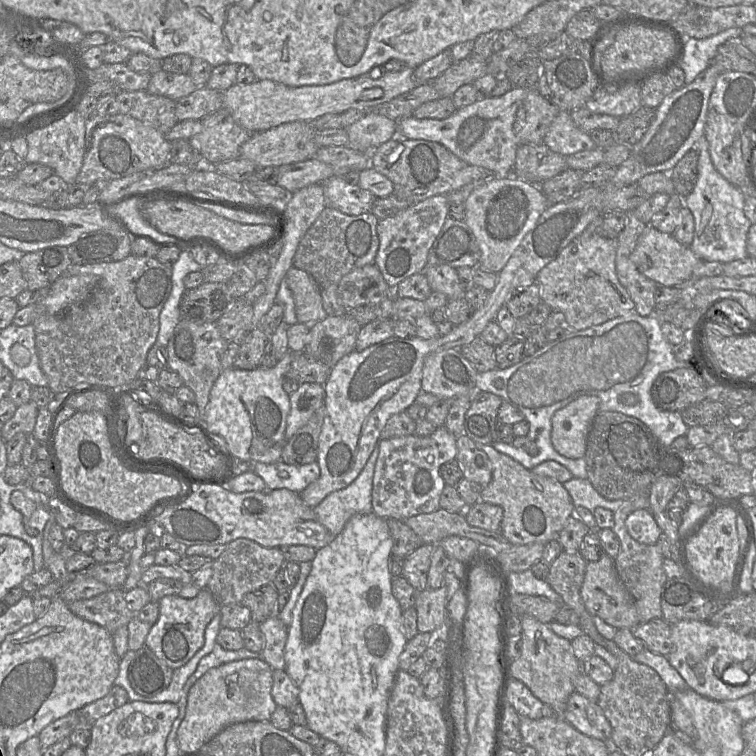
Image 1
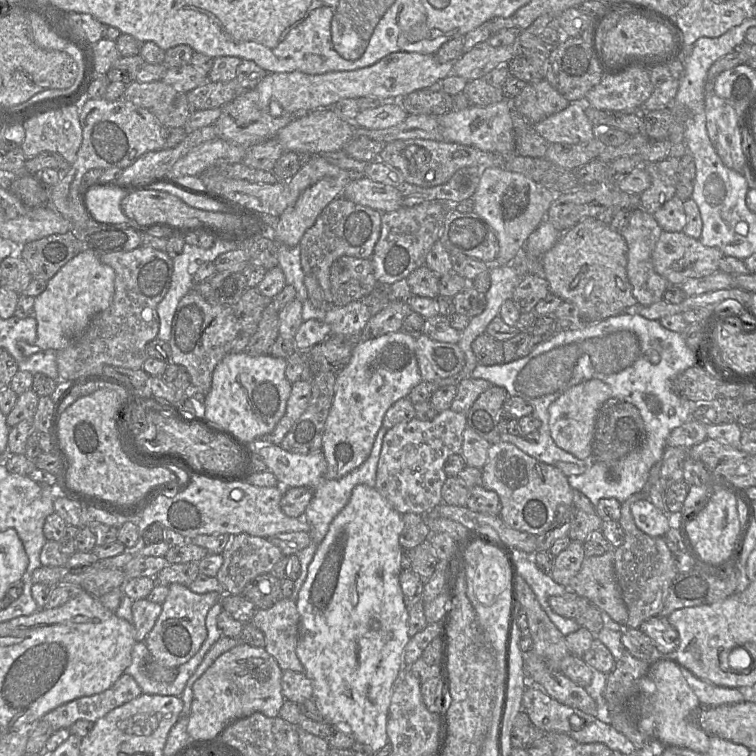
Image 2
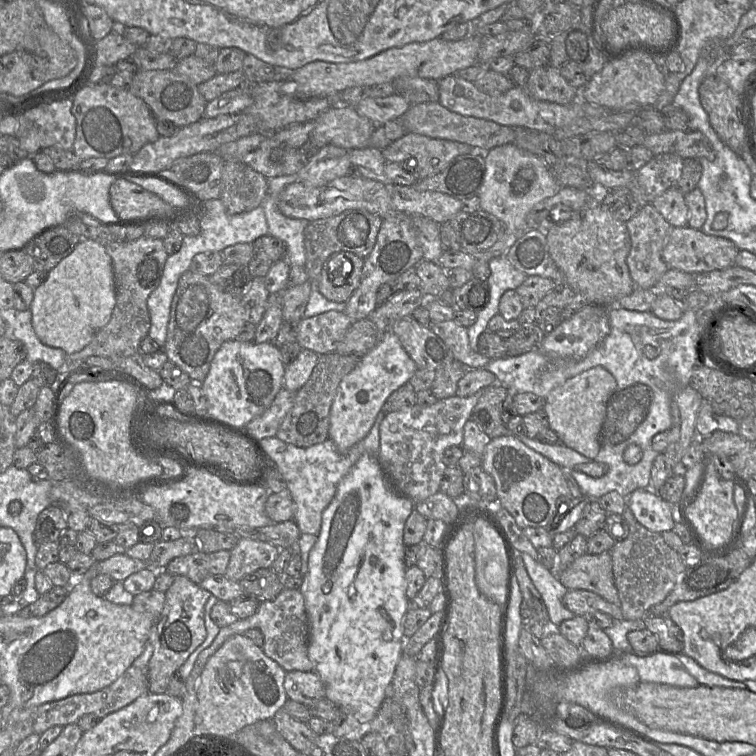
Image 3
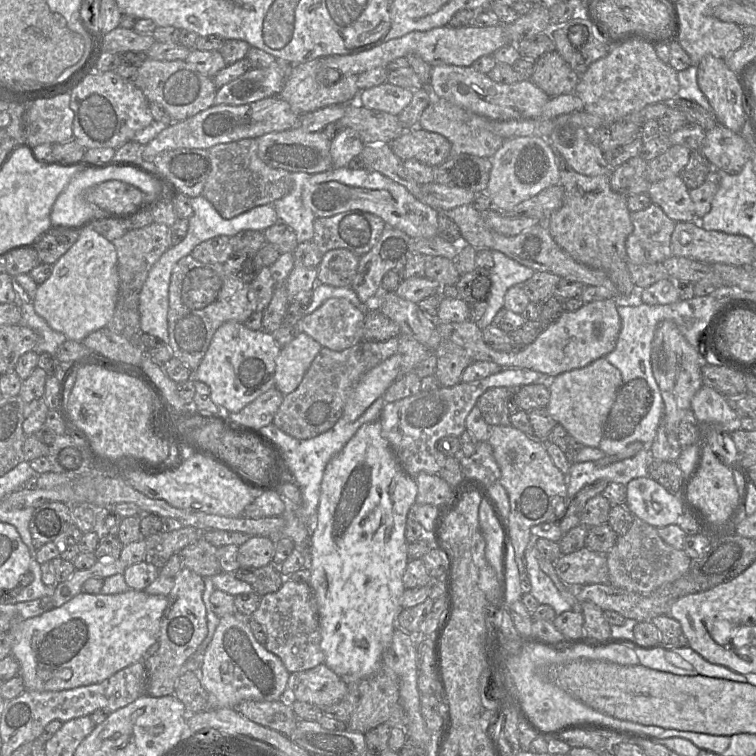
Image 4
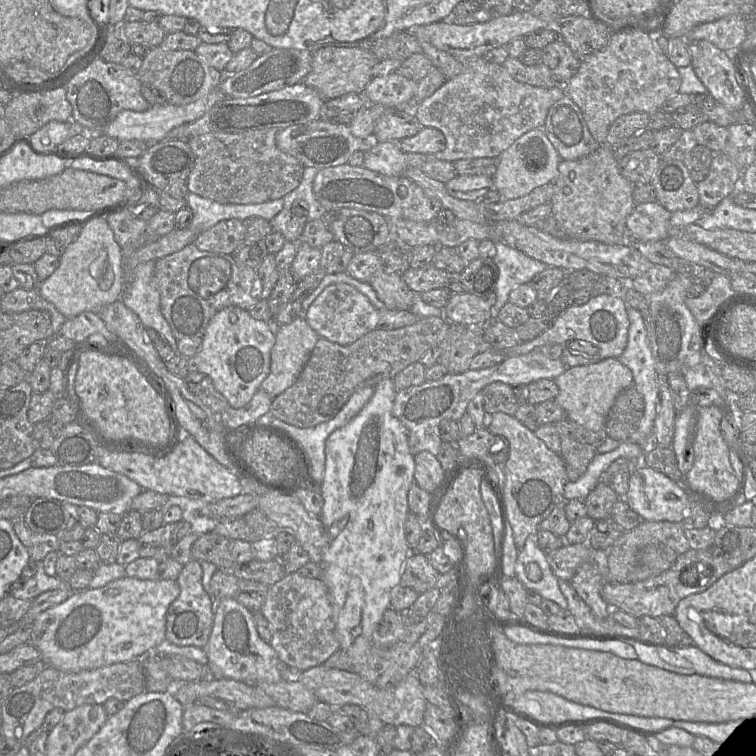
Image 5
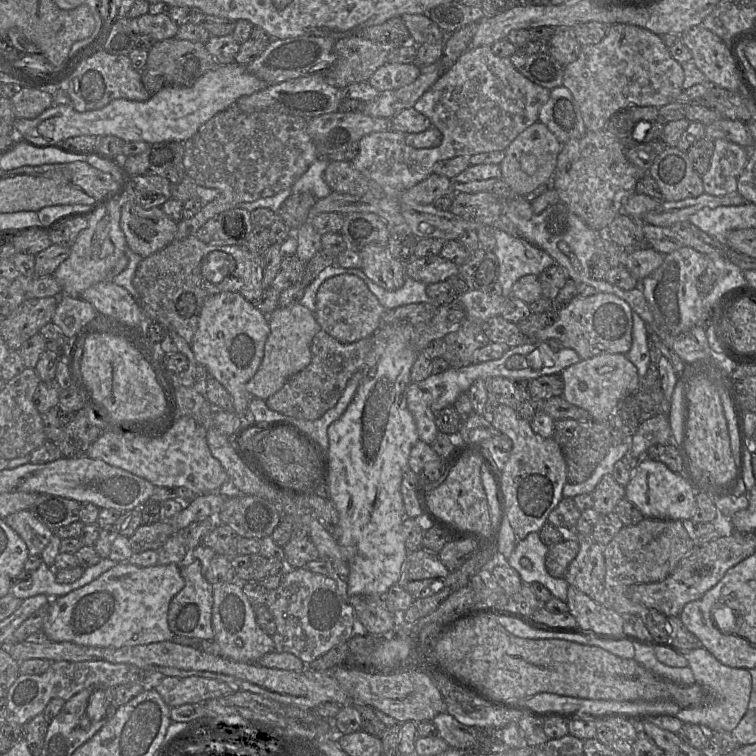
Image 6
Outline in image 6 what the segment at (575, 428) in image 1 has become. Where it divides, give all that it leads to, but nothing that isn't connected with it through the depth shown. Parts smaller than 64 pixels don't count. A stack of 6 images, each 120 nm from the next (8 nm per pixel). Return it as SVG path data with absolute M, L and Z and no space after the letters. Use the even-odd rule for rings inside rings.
M622 353L600 354L582 360L562 371L561 376L564 381L562 397L586 410L591 419L598 423L608 423L621 403L634 396L639 388L638 369Z

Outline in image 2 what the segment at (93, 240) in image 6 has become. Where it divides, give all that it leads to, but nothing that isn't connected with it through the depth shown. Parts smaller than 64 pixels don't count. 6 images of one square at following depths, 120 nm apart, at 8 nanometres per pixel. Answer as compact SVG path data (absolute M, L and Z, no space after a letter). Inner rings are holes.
M91 250L81 251L67 262L47 284L46 289L35 297L33 317L37 321L36 345L41 350L60 350L72 343L81 335L95 315L107 309L115 293L115 271L112 267L103 264L99 257Z

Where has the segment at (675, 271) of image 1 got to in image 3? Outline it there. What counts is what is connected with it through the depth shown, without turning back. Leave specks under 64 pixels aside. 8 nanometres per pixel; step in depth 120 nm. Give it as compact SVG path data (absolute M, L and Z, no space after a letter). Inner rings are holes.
M687 225L671 228L662 250L662 259L668 269L696 275L733 266L739 251L731 240L724 237L706 235L702 230L693 229Z

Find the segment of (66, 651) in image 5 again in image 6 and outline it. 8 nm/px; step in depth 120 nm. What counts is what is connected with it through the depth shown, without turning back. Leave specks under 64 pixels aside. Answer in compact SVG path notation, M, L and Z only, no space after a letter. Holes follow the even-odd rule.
M129 562L118 563L89 584L64 596L51 598L50 611L42 632L53 642L73 642L97 647L120 648L171 641L175 634L168 625L168 609L172 598L183 589L184 585L185 581L177 564L139 567Z

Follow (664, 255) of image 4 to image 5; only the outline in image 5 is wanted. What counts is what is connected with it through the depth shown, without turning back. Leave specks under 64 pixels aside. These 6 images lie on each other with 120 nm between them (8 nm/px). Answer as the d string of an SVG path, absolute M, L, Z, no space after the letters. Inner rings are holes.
M658 202L635 205L626 221L626 240L665 241L675 234L670 216L671 213Z

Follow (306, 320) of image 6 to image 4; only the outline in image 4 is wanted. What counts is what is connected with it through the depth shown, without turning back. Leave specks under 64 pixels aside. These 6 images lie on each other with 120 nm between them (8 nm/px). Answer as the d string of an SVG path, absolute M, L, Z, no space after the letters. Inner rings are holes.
M300 332L280 349L275 360L274 387L284 396L296 390L321 348L316 340Z

